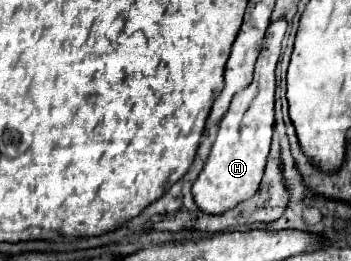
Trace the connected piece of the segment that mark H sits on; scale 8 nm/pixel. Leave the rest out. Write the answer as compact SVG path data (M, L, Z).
M276 20L268 26L260 56L254 66L252 84L242 90L230 104L230 110L220 122L218 136L212 144L210 158L194 182L192 194L196 206L204 214L224 214L236 208L240 202L252 198L258 192L258 184L264 174L266 158L272 144L274 128L274 68L280 58L282 38L286 32L286 20Z

